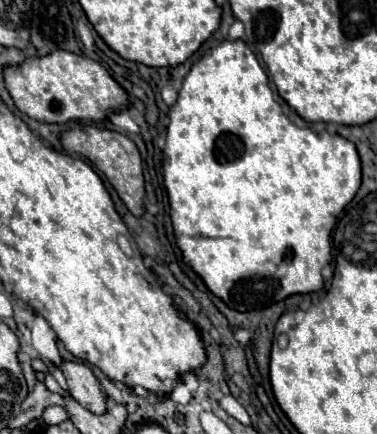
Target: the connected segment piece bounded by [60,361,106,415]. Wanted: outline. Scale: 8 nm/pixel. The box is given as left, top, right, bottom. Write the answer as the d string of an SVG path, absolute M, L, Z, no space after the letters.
M62 361L60 371L62 371L64 379L66 379L68 393L80 405L84 405L88 411L92 411L96 415L106 411L106 403L104 403L106 395L102 393L98 379L88 369L88 365L78 363L78 361Z

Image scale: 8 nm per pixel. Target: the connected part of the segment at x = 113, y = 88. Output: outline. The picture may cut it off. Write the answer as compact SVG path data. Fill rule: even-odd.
M62 49L44 57L26 57L20 65L4 65L4 85L22 113L46 123L102 121L110 111L124 109L128 103L122 87L102 65Z

